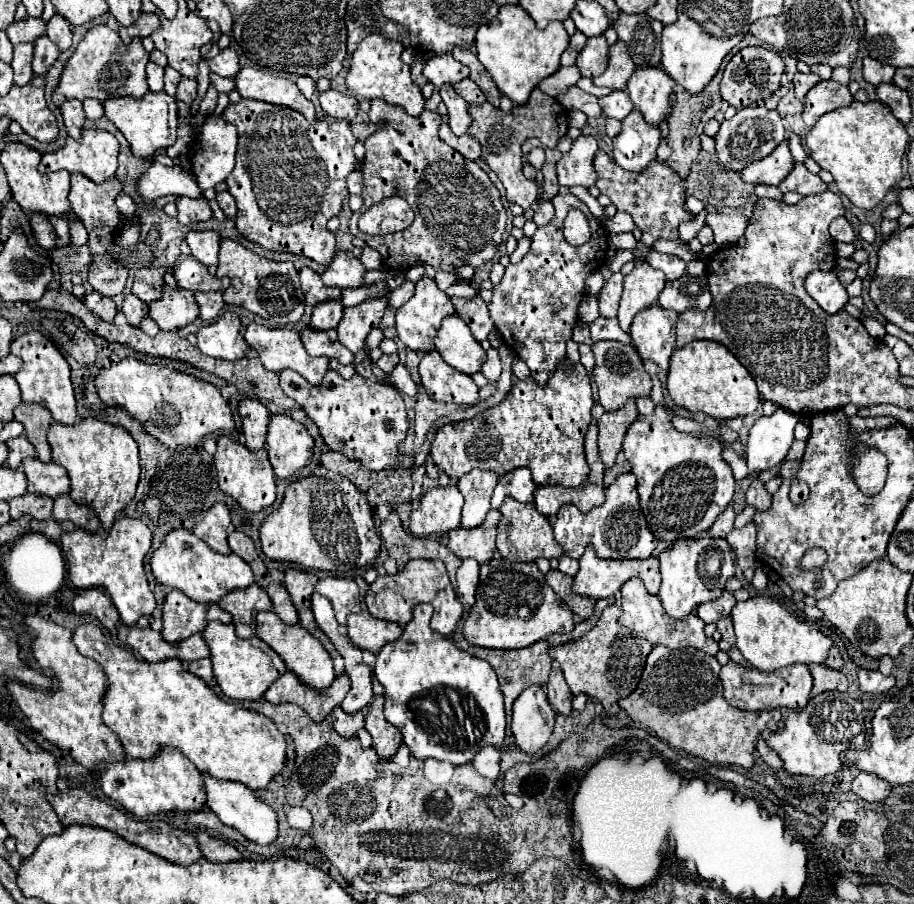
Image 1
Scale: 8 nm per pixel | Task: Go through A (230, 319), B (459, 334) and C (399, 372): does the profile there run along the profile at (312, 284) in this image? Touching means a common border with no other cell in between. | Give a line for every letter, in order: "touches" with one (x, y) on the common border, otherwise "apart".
A: apart
B: apart
C: apart

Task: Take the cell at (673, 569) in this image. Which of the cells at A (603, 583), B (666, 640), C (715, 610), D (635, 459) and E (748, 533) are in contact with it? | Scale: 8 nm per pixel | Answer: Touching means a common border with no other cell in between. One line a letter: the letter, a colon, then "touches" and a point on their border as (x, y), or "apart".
A: touches (660, 575)
B: touches (670, 615)
C: touches (710, 600)
D: touches (688, 540)
E: touches (729, 546)

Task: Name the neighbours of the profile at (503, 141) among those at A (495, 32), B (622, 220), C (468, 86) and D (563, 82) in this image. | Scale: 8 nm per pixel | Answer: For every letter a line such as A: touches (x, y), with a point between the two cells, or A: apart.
A: touches (528, 99)
B: apart
C: touches (477, 103)
D: touches (546, 93)

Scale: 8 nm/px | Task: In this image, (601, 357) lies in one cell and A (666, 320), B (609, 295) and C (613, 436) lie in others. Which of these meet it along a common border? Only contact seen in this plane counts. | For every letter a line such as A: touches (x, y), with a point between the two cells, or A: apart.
A: touches (637, 351)
B: apart
C: touches (620, 407)

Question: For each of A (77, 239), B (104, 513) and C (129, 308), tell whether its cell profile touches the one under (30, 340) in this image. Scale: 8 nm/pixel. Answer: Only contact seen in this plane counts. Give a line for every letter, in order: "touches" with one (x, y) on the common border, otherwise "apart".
A: apart
B: touches (64, 423)
C: apart

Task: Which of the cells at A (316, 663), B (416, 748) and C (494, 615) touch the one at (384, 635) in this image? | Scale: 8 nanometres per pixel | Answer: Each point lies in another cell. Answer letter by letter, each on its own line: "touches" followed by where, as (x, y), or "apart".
A: apart
B: touches (392, 641)
C: apart

